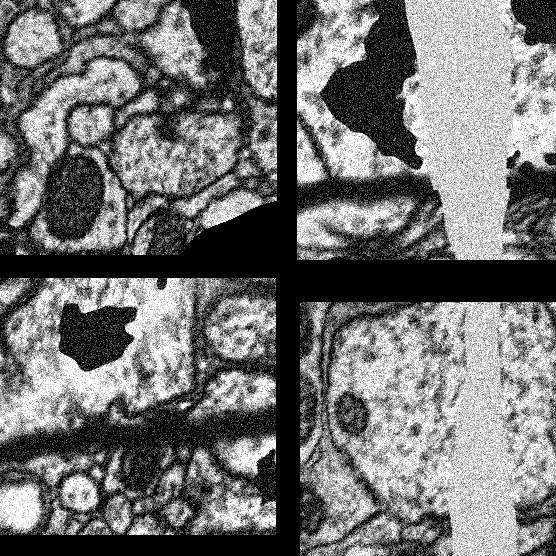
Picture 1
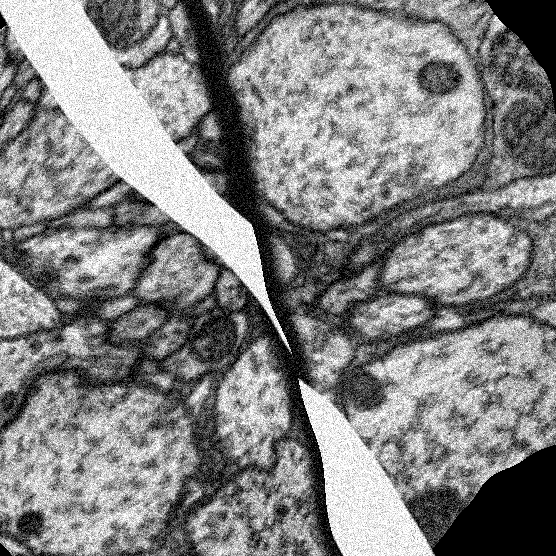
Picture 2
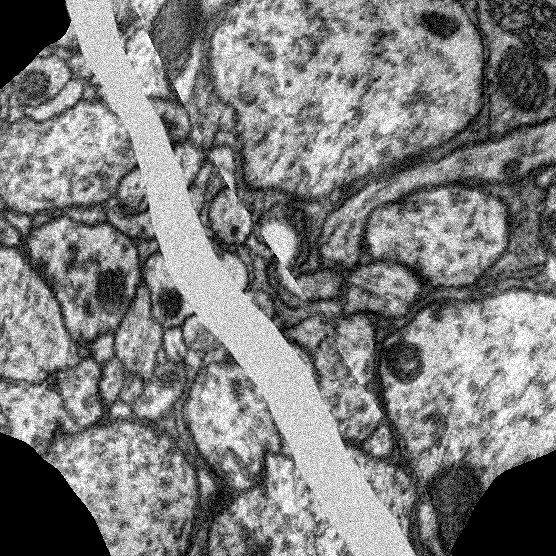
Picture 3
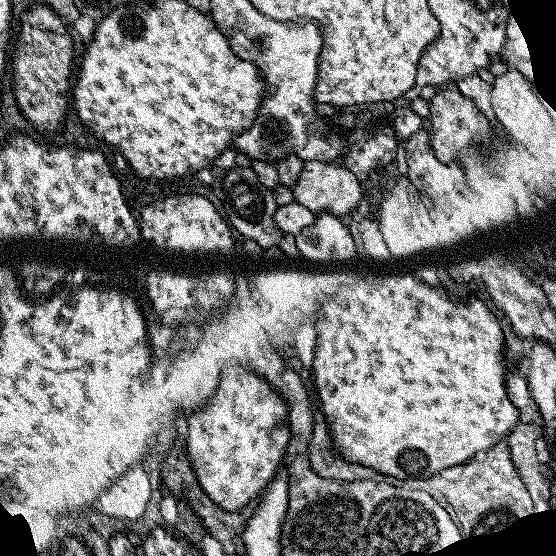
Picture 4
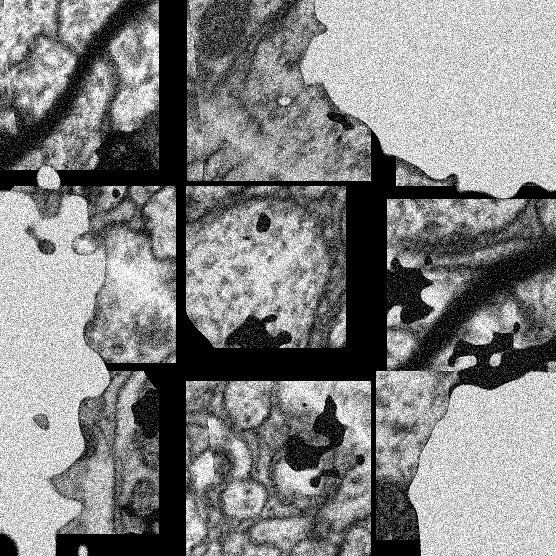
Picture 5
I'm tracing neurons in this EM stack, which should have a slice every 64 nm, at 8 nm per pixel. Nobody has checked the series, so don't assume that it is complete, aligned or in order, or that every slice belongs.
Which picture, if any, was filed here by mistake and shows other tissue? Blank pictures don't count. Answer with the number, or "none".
none

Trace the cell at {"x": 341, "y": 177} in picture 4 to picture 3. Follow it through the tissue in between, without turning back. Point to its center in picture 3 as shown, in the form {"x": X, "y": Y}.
{"x": 136, "y": 342}

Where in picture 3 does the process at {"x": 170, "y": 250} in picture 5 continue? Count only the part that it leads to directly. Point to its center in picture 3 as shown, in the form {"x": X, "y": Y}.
{"x": 155, "y": 24}

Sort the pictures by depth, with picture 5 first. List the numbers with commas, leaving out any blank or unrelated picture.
5, 3, 2, 1, 4

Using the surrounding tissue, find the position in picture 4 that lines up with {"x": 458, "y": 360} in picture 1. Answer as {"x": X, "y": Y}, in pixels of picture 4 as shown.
{"x": 378, "y": 356}

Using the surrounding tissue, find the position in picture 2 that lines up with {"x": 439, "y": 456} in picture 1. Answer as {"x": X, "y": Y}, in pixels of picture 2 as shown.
{"x": 315, "y": 74}

